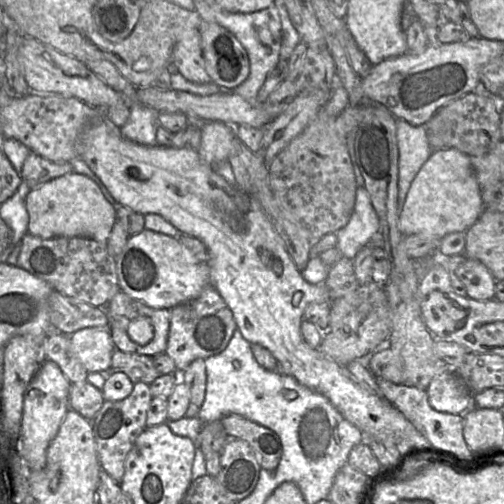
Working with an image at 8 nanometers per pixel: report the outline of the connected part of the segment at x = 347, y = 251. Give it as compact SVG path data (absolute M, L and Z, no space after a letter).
M365 187L356 191L353 213L348 223L335 232L337 249L353 261L363 246L374 242L379 232L379 219Z

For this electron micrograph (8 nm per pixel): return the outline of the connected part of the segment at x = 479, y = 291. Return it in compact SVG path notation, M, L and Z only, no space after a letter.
M466 258L457 269L457 277L465 285L469 298L480 301L495 298L496 280L481 261Z

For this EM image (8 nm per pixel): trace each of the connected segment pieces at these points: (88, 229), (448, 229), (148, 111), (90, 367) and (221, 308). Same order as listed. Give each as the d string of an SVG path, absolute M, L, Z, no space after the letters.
M71 172L30 190L26 197L29 215L28 233L50 239L54 237L85 237L106 242L116 222L115 206L102 194L89 177Z
M456 148L433 150L413 179L399 212L402 234L442 239L453 232L467 231L485 209L470 156Z
M138 103L130 108L129 118L120 127L122 136L142 145L156 145L159 112Z
M89 327L69 335L72 351L88 373L103 373L116 349L108 328Z
M210 283L204 287L198 297L179 304L170 310L170 327L165 354L174 360L177 369L183 371L195 359L206 359L221 353L229 344L236 329L237 325L231 309L213 284Z

